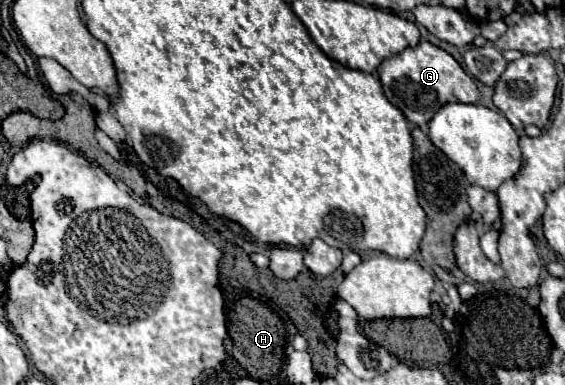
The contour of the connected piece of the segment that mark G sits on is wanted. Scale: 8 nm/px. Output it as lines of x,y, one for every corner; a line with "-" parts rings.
420,41
416,47
408,47
402,53
382,61
378,67
378,77
384,85
388,101
394,103
406,115
406,119
416,125
428,123
444,103
476,103
480,97
474,79
460,67
460,63
444,49
428,41

